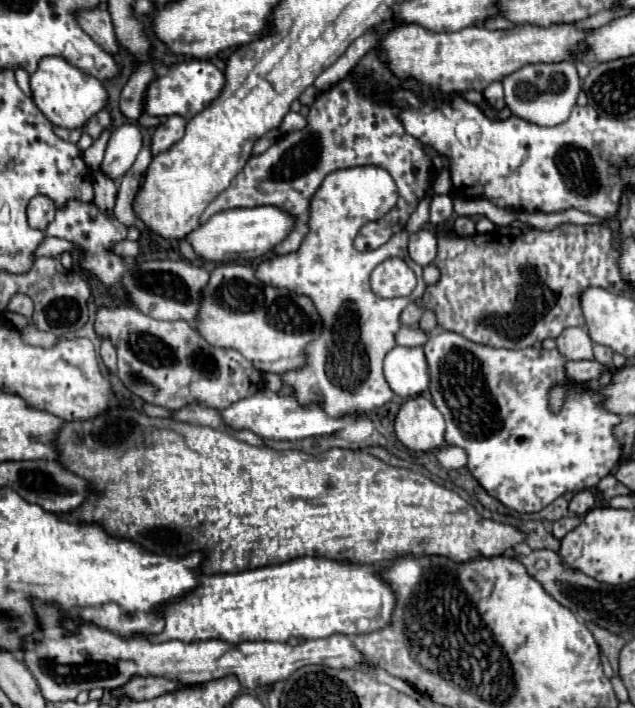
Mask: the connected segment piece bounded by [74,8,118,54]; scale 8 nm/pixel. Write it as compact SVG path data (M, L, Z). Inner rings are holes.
M88 8L88 10L76 10L76 22L80 24L80 28L94 40L98 42L104 50L116 54L118 52L118 44L116 44L116 36L114 36L114 24L112 18L106 10L100 8Z

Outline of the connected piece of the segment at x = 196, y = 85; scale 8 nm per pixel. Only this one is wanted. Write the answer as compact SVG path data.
M186 60L180 64L174 64L168 68L166 74L158 76L154 82L150 82L144 98L144 112L150 116L184 116L192 118L198 112L202 112L222 90L224 86L224 74L208 60Z

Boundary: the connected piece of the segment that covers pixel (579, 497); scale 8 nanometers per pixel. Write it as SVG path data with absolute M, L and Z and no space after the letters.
M590 490L574 494L574 498L570 500L570 512L576 516L584 516L588 510L592 510L592 506L594 506L594 494Z

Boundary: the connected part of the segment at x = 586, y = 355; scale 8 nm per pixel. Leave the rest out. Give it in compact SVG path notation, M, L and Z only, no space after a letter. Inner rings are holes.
M566 328L556 338L558 350L566 360L592 360L592 340L582 328Z

